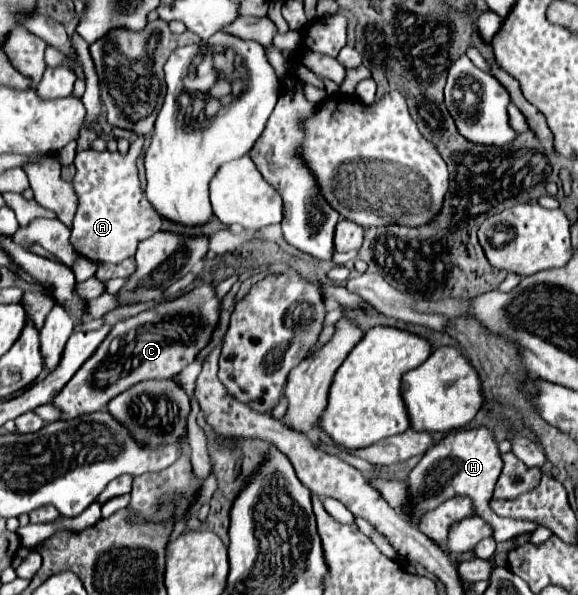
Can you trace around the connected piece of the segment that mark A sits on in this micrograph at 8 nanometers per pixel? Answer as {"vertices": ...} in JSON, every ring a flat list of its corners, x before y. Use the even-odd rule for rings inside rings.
{"vertices":[[138,136,135,142,129,147,127,154,117,152,95,152,95,150,83,150,75,156,75,176,73,176,73,190,77,194,77,212,73,218,73,226,71,226,71,246,79,256,85,256,97,264,119,264,125,258,135,254,135,246,149,238,151,234,155,234,157,230,161,230,161,216,155,214,155,208,151,206,151,202,145,198,143,190,141,190,141,182,139,182,138,168,136,161,143,150,145,138],[127,226,131,232,131,244,127,244]]}

